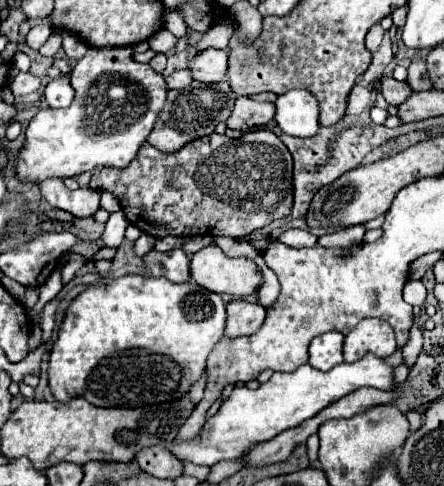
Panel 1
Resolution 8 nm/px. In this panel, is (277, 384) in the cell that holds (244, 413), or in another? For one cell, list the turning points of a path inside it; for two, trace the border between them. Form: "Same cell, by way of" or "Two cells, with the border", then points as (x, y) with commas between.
Same cell, by way of (265, 405)

